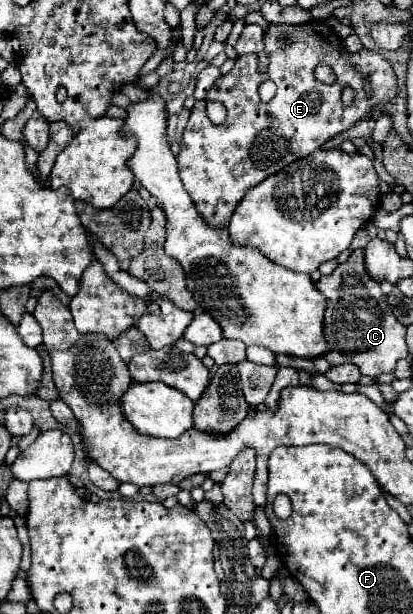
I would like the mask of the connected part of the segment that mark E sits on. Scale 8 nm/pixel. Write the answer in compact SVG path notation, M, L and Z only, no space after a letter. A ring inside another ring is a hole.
M319 21L301 27L271 25L265 31L265 53L269 57L265 73L259 71L257 55L241 55L233 71L221 75L207 97L195 103L183 131L181 151L177 155L179 177L209 227L227 227L233 211L251 187L317 151L327 139L361 121L371 109L391 101L397 91L397 79L387 59L369 49L359 53L345 51L337 33ZM319 63L333 69L337 83L325 85L315 79L315 67ZM365 77L371 79L373 95L365 95ZM267 79L277 83L277 95L269 103L263 103L259 85ZM343 87L355 91L351 107L345 107L341 101ZM207 101L225 105L227 119L221 125L209 121Z

